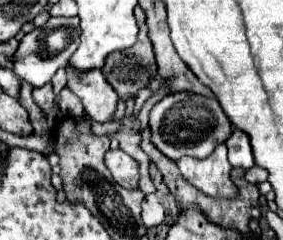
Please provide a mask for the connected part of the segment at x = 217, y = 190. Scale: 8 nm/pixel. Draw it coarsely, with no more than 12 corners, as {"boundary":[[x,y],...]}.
{"boundary":[[224,143],[205,159],[175,161],[207,195],[233,195]]}

